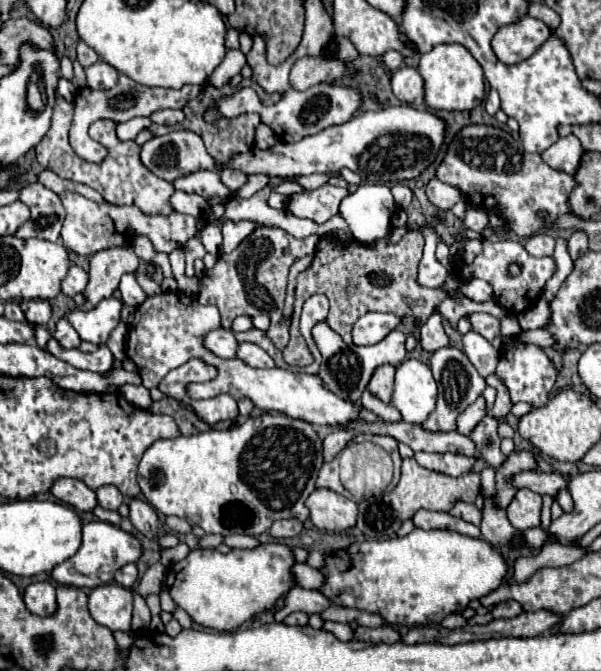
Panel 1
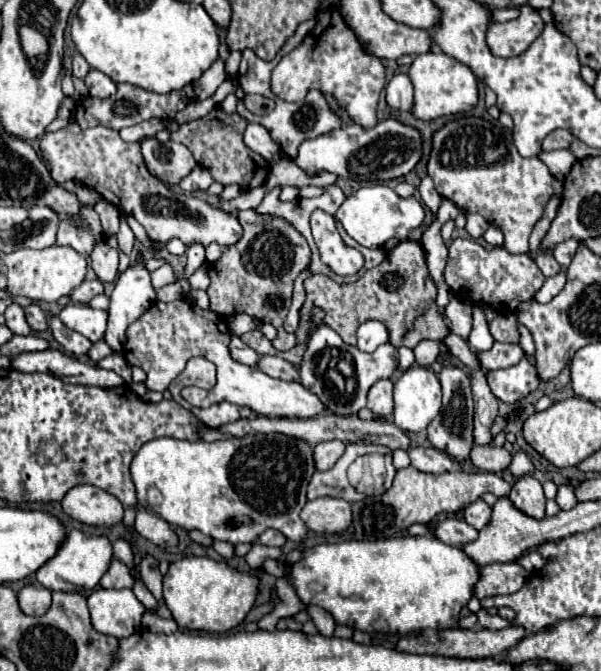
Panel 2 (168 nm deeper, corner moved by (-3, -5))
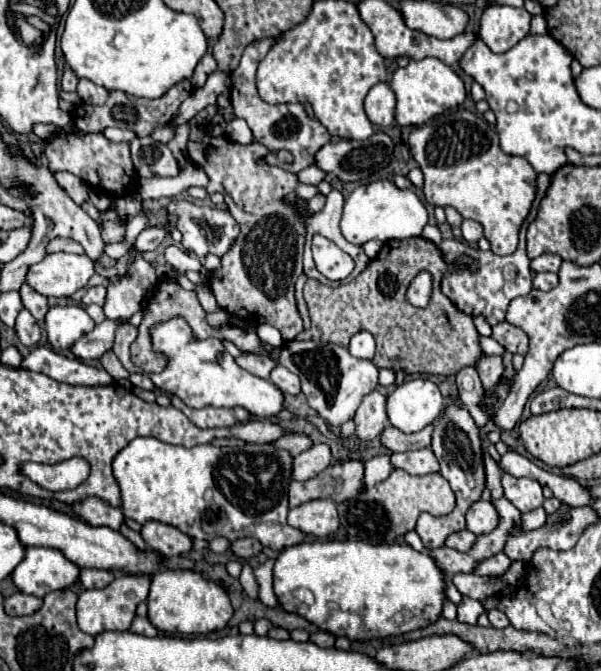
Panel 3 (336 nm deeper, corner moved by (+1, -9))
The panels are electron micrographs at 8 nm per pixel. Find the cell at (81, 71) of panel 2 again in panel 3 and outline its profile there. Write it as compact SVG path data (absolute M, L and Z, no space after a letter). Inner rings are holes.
M67 67L65 73L63 73L63 77L61 77L61 87L63 87L63 91L75 91L75 89L77 89L77 81L79 81L79 77L75 75L75 71Z

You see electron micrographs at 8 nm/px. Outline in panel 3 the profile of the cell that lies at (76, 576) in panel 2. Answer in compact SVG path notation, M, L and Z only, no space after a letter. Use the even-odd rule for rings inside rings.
M27 547L23 563L19 563L11 579L19 591L43 597L55 589L69 589L79 581L79 573L81 569L69 559L63 559L61 551L51 551L49 547Z

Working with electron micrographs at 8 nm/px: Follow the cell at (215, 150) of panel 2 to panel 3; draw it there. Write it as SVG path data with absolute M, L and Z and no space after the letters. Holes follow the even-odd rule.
M205 131L201 141L187 143L187 155L193 163L205 169L209 177L207 191L219 191L225 195L225 205L241 227L237 241L221 257L221 267L207 275L217 305L251 325L269 323L281 331L285 343L293 341L303 331L293 293L295 281L303 273L305 243L305 227L299 223L295 207L303 207L303 211L319 211L325 197L315 195L309 201L297 199L297 175L261 161L267 155L267 149L259 143L239 145L225 135L215 137ZM291 203L295 203L295 207L291 207Z

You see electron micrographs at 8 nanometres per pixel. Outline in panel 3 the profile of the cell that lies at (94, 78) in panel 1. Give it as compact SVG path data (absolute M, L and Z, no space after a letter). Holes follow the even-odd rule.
M79 79L77 95L79 95L85 103L91 103L91 105L103 105L103 103L107 101L109 91L107 91L105 87L95 85L95 83L89 81L89 79Z

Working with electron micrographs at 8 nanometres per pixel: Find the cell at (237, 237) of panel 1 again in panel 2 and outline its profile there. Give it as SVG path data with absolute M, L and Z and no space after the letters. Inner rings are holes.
M71 121L65 129L45 133L41 137L41 157L47 161L57 183L77 181L89 189L95 189L117 209L131 213L155 241L179 237L185 245L199 243L209 247L211 243L219 243L227 247L241 239L243 229L233 213L225 213L223 209L181 191L171 191L147 171L139 143L123 141L113 129L103 127L97 133L83 131L75 121Z

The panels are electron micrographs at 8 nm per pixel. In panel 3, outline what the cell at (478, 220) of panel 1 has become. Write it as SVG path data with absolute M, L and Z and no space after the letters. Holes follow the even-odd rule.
M465 219L461 223L461 231L463 231L463 239L467 243L477 243L483 237L483 227L477 221L471 221L471 219Z

